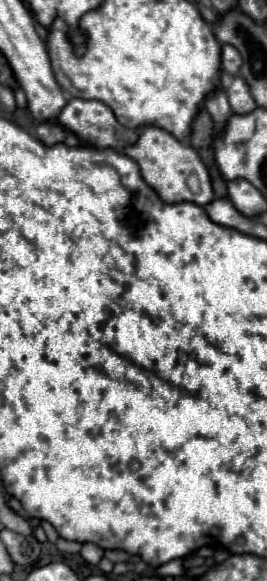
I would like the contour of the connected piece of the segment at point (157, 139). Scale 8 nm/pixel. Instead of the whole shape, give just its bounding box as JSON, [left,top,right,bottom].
[124,127,214,207]

